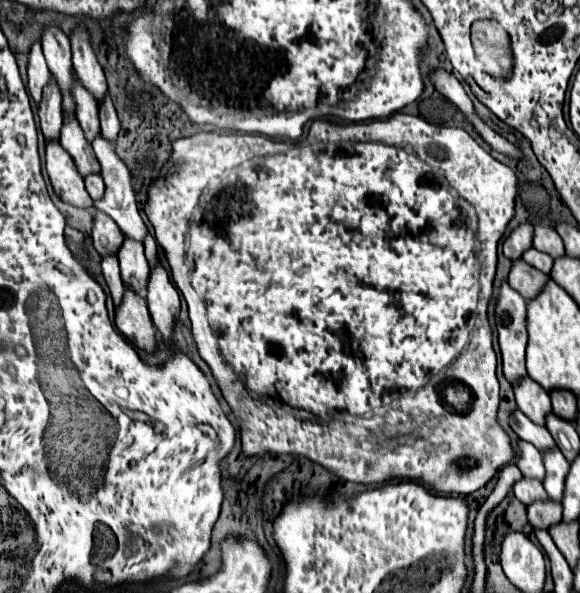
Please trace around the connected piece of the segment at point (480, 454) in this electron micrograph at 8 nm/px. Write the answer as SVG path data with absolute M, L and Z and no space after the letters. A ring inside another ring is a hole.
M397 112L385 120L345 126L331 124L331 120L321 118L311 124L309 132L301 140L271 140L261 134L223 136L219 132L197 132L195 136L175 140L169 160L165 160L159 176L151 180L147 188L147 202L143 210L155 228L155 238L165 250L173 280L187 303L197 350L209 364L223 398L239 420L243 456L251 458L261 452L297 454L307 456L345 480L379 484L389 478L407 478L423 482L435 492L443 494L471 494L491 482L495 474L515 458L511 438L497 420L501 402L500 385L495 374L497 356L491 344L493 330L487 315L497 268L497 244L505 234L507 224L515 216L515 198L517 174L485 152L463 128L435 126L419 116L403 112ZM217 138L235 138L237 142L221 146L221 156L227 158L219 158L217 152L211 152L209 164L205 164L205 150L219 148L213 142ZM213 160L225 160L227 166L219 166ZM461 200L467 200L475 208L475 232L467 224L467 212L461 208Z

